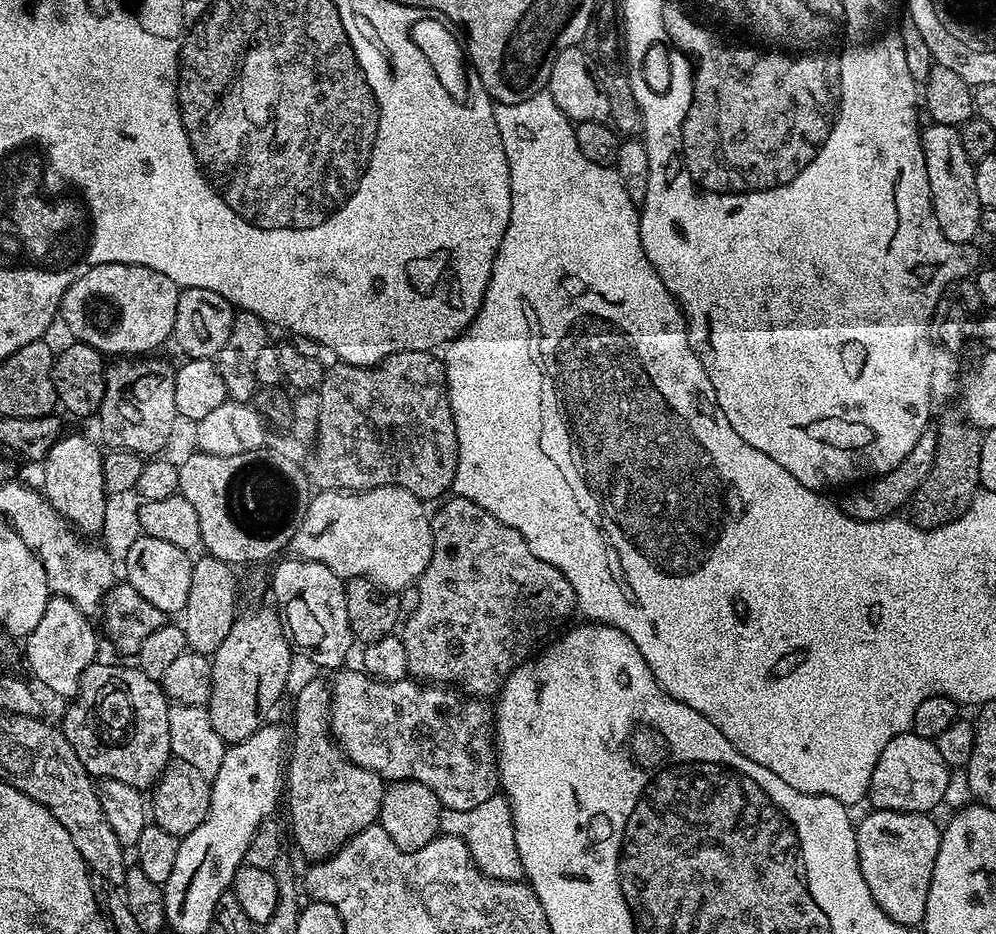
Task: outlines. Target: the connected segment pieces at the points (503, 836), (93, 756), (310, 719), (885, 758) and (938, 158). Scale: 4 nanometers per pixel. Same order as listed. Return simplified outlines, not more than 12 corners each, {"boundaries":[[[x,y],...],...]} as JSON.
{"boundaries":[[[503,795],[474,810],[443,809],[459,836],[492,880],[525,879],[512,807]],[[94,662],[64,712],[78,762],[148,790],[173,759],[170,701]],[[332,690],[296,692],[286,760],[292,836],[309,861],[377,823],[386,781],[328,726]],[[890,738],[867,799],[931,813],[950,769],[935,740]],[[959,127],[920,133],[934,218],[955,244],[980,232],[974,161]]]}

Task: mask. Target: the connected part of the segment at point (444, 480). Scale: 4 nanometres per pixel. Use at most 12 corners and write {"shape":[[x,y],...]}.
{"shape":[[443,359],[343,362],[318,389],[311,483],[447,497]]}

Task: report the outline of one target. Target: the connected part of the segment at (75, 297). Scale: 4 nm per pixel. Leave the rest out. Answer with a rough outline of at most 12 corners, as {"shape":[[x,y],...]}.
{"shape":[[94,264],[60,303],[112,358],[169,343],[182,289],[137,264]]}

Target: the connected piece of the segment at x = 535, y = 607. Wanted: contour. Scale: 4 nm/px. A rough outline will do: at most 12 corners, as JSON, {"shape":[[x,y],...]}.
{"shape":[[457,495],[398,632],[408,676],[494,694],[577,611],[562,570]]}

